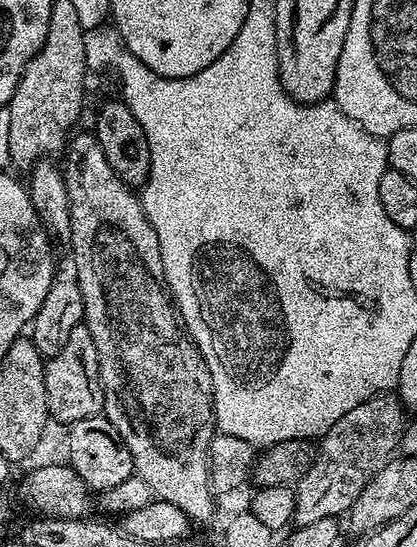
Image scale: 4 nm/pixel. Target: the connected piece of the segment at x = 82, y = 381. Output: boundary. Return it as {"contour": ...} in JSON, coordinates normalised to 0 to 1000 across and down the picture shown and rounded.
{"contour":[[[204,594],[173,601],[173,616],[153,623],[153,638],[134,653],[108,658],[106,711],[115,726],[122,768],[134,775],[165,777],[201,770],[201,762],[247,757],[249,711],[240,697],[240,667],[221,609]]]}

